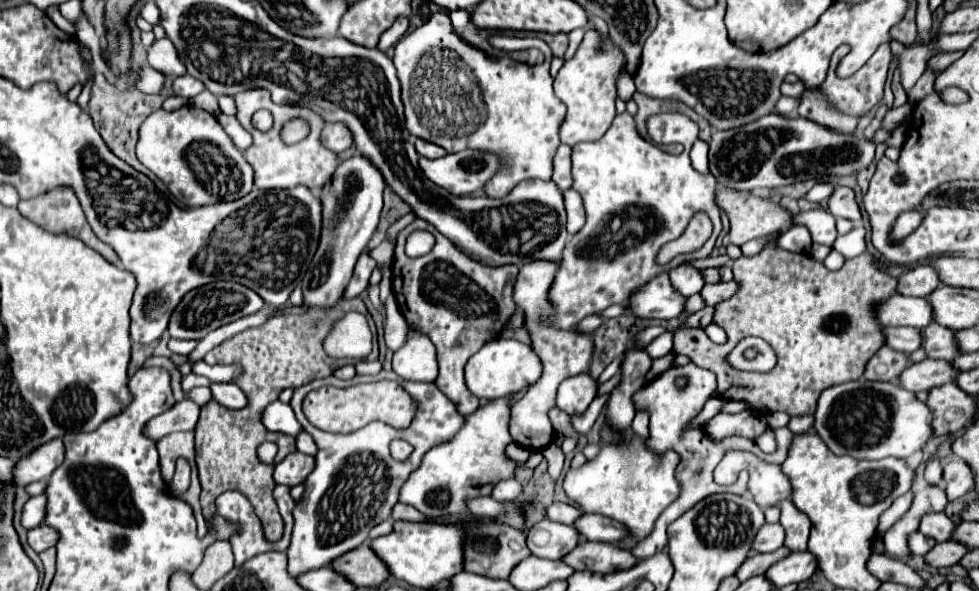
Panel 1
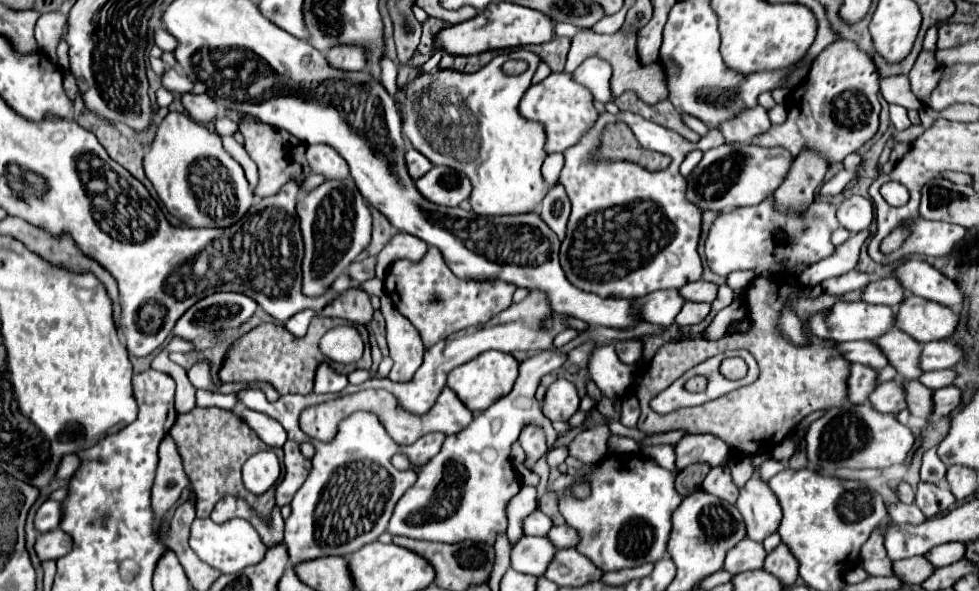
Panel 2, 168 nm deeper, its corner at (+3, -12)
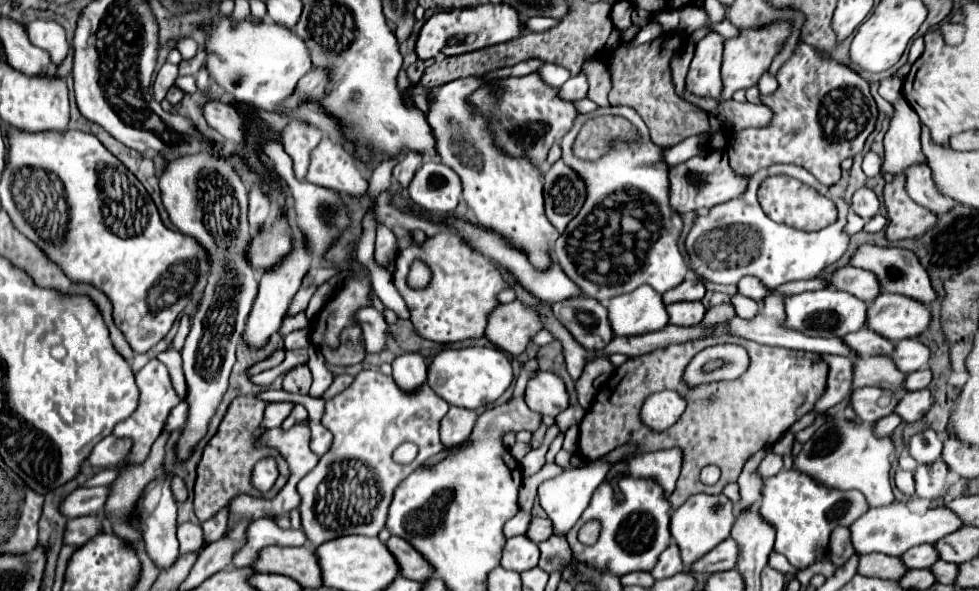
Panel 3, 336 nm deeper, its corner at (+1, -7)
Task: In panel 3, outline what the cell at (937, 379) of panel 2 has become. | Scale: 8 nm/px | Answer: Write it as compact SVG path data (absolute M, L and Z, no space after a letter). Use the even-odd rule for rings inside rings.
M924 368L924 370L910 372L910 374L906 376L904 388L906 388L908 392L912 392L912 390L922 390L922 388L928 388L930 382L932 382L932 370L930 370L930 368Z

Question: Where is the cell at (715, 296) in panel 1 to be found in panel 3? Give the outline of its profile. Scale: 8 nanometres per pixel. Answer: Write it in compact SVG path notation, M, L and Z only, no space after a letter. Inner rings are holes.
M674 302L668 306L670 324L676 326L696 326L702 322L706 308L702 302Z

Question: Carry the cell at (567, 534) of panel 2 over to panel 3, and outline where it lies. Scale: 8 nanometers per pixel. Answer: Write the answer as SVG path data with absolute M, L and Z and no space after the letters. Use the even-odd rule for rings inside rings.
M534 518L530 522L530 528L528 528L528 534L526 534L530 540L534 542L544 542L546 538L554 536L554 526L550 526L550 520L548 518Z

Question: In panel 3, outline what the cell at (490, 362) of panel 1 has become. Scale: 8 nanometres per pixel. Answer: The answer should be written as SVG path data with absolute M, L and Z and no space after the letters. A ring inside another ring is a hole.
M444 348L432 358L428 368L428 384L430 388L442 396L448 404L462 406L468 410L476 410L480 406L492 404L500 398L506 388L514 380L514 370L506 352L498 348Z

